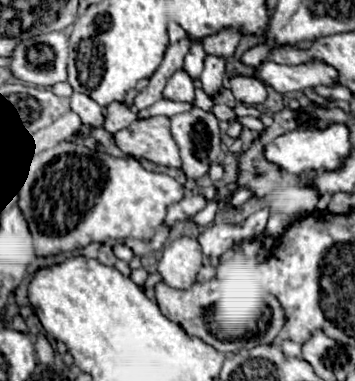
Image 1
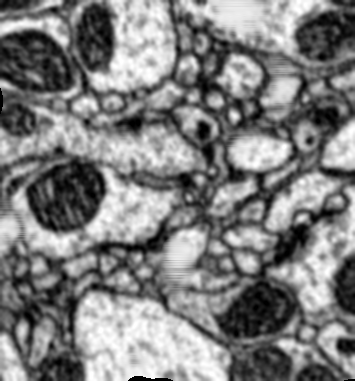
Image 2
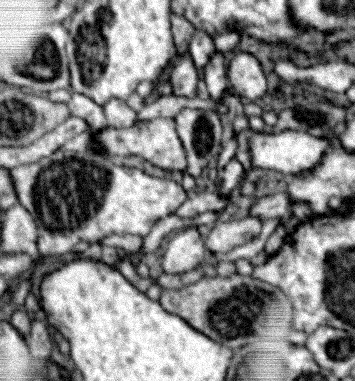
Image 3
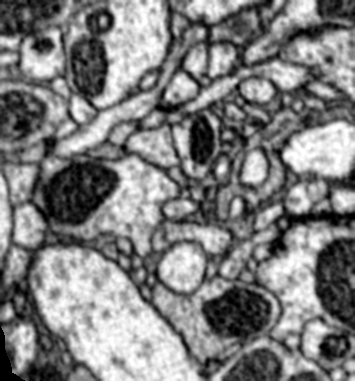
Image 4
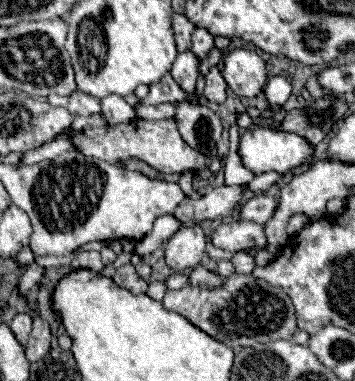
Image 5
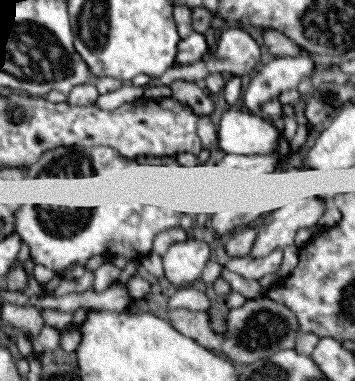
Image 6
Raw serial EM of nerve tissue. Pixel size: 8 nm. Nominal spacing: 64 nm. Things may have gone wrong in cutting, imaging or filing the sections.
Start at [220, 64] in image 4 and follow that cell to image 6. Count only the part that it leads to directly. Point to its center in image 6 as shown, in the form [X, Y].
[215, 83]

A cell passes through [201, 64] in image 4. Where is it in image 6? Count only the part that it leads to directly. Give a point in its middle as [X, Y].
[201, 19]

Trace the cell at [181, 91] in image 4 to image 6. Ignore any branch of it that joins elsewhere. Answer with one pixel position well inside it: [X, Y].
[190, 51]

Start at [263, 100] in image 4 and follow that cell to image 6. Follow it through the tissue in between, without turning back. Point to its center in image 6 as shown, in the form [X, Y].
[237, 53]

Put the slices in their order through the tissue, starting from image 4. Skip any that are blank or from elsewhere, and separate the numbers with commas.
4, 1, 3, 5, 2, 6

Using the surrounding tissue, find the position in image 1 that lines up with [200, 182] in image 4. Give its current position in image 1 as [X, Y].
[199, 182]

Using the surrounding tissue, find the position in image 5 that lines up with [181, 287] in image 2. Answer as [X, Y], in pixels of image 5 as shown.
[180, 286]

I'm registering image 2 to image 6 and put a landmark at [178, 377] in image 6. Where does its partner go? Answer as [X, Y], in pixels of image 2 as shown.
[175, 357]

